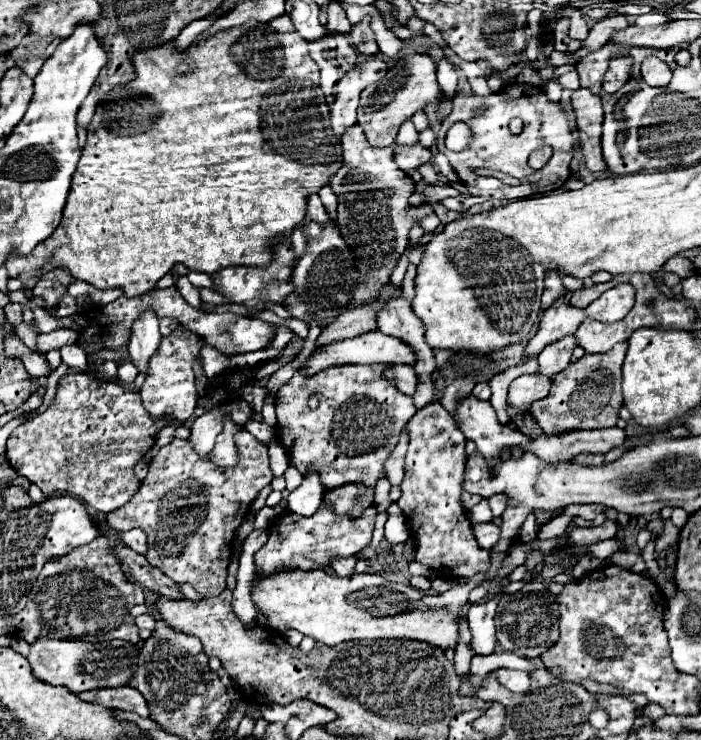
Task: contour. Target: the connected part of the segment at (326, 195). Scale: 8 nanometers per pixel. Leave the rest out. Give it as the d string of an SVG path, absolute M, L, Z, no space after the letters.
M326 184L326 186L322 186L322 190L320 190L318 194L320 194L320 200L322 200L322 204L324 204L324 208L326 208L326 212L328 212L330 220L332 220L332 222L336 222L336 208L338 208L338 198L336 198L334 190L330 188L330 184Z

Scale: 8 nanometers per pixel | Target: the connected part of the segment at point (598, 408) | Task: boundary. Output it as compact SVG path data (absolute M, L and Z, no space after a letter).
M620 342L604 354L586 354L578 362L570 364L566 372L552 378L550 394L534 402L528 412L540 424L544 434L560 434L572 430L602 430L612 428L618 422L622 408L622 362L628 344Z

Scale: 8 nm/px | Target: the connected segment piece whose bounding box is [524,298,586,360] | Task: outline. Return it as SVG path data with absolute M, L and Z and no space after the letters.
M558 298L554 306L550 306L540 320L538 332L528 340L524 358L536 358L548 344L558 342L564 336L570 336L578 330L580 322L586 318L584 310L572 308L564 298Z

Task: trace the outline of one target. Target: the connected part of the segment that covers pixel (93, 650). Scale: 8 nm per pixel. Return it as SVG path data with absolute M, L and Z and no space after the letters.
M42 636L30 644L28 662L32 666L34 678L52 686L66 686L70 692L80 694L94 688L116 688L124 686L134 674L138 660L138 650L130 642L112 640L112 642L82 642L82 640L58 640Z

